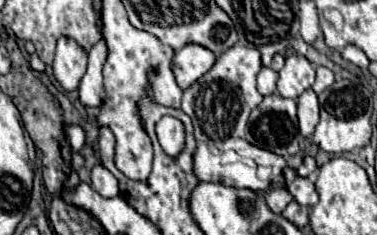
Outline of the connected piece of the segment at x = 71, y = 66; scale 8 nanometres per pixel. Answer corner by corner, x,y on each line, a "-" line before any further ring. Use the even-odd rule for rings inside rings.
60,37
54,57
54,75
66,91
78,89
82,75
86,73
86,51
70,37

